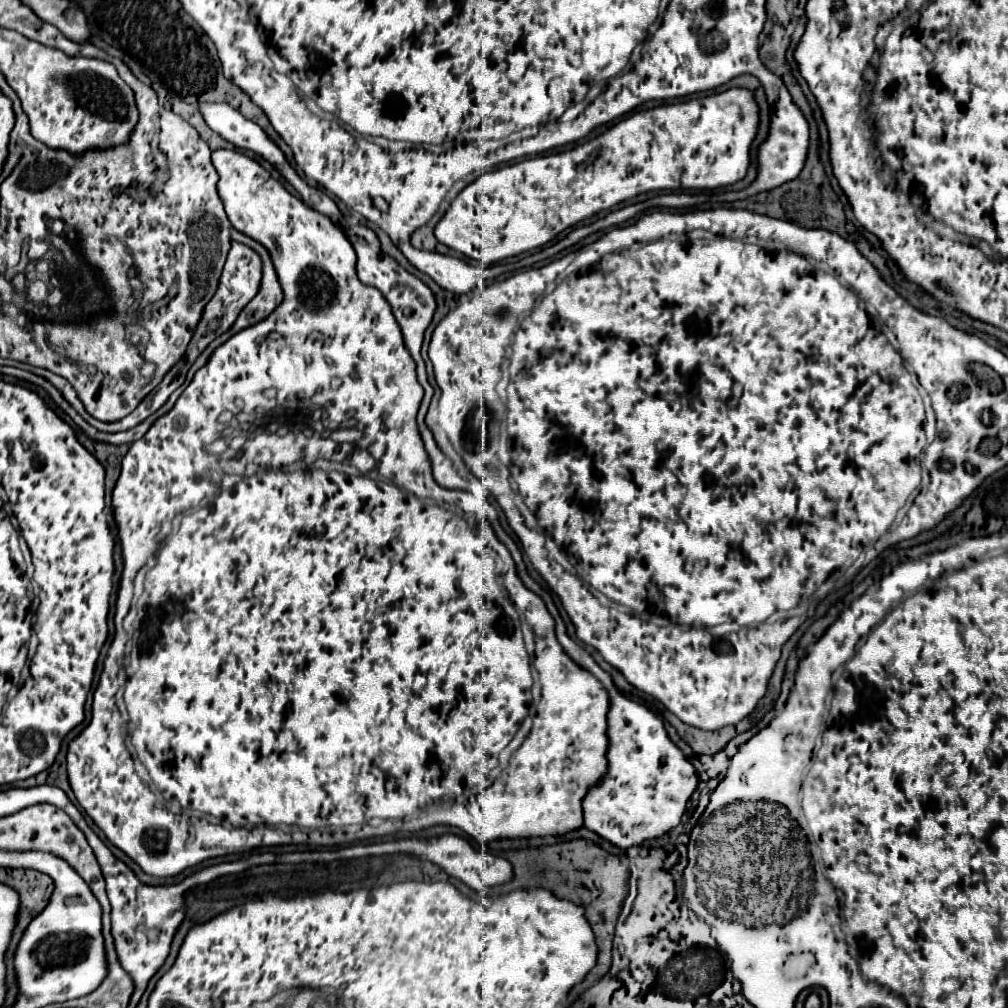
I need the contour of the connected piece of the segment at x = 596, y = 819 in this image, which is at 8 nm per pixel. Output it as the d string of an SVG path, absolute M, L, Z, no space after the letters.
M558 625L556 629L556 637L568 657L582 669L590 671L604 685L610 697L606 715L608 767L602 779L592 789L588 789L586 797L582 799L584 825L620 849L628 849L632 845L644 843L646 839L664 835L680 823L686 801L698 785L694 767L690 765L686 755L668 739L662 721L650 709L622 697L614 687L610 675L596 665L596 661L582 649L582 645L566 635L562 625Z

